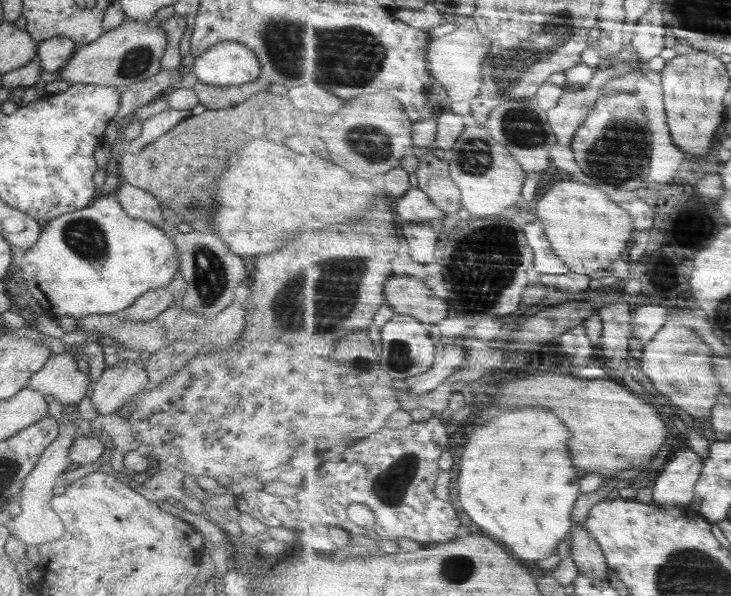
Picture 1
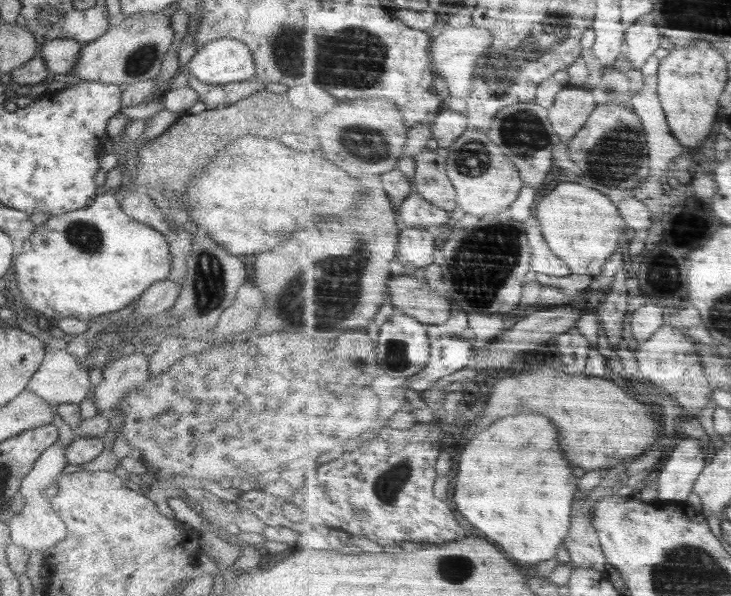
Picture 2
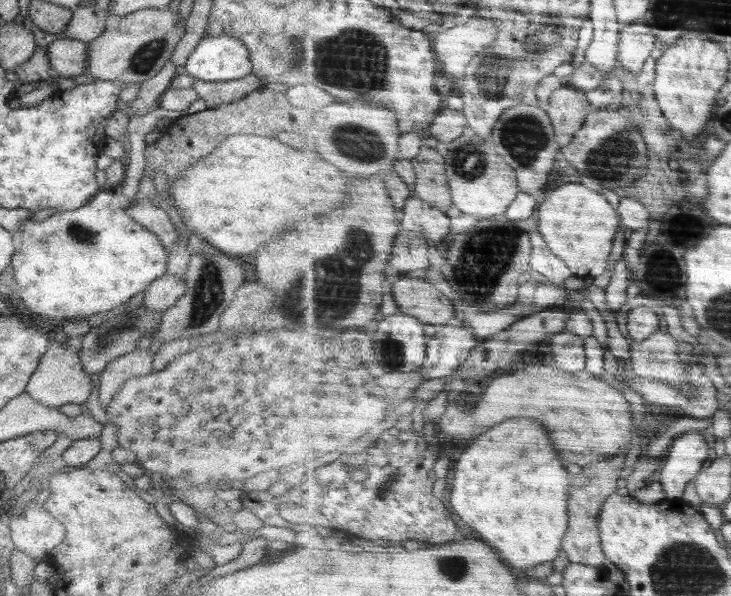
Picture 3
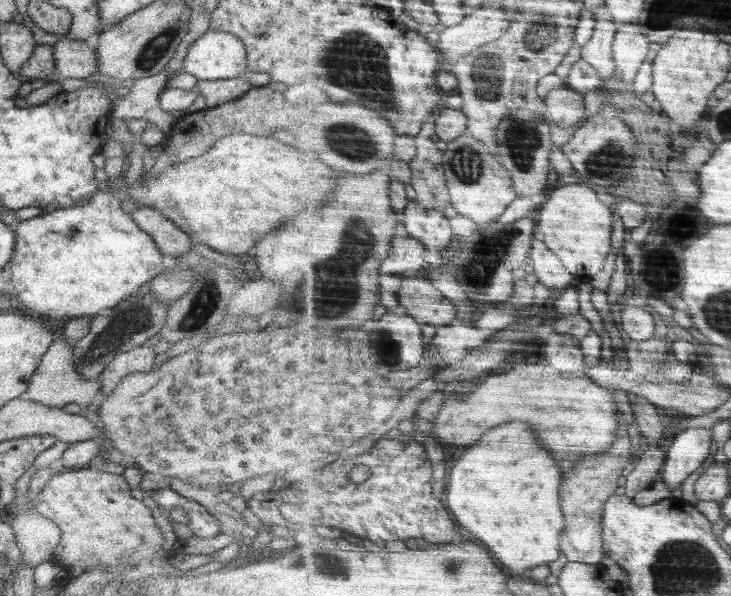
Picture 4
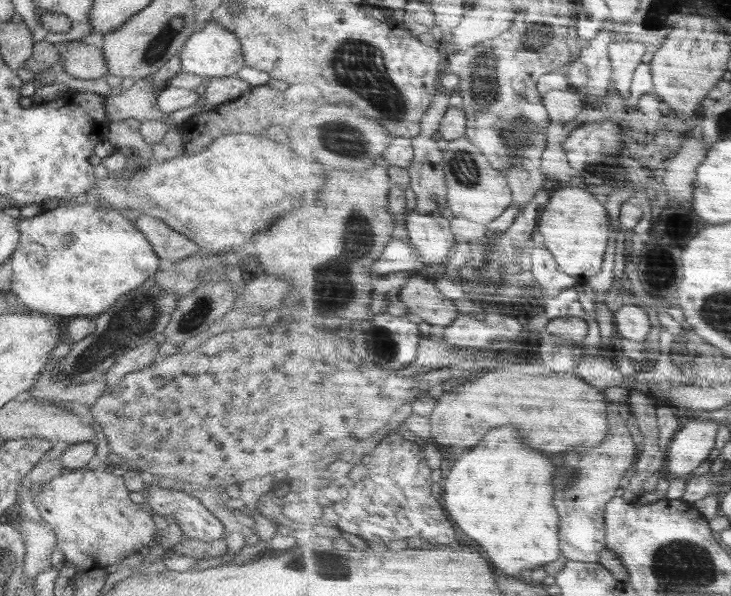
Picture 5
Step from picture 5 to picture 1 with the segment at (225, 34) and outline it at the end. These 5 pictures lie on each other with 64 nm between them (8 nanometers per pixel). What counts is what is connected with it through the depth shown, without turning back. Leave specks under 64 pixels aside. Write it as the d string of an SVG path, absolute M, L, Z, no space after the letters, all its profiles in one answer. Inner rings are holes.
M224 40L195 58L192 73L203 84L240 86L260 80L260 65L246 45Z

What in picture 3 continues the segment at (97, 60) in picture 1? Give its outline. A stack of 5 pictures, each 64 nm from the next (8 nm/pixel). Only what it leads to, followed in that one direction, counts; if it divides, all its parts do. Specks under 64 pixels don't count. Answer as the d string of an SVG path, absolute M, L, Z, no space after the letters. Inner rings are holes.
M177 4L167 8L144 8L122 17L118 28L105 29L88 44L86 75L120 86L142 83L156 76L185 33L185 21L179 18L176 7Z

